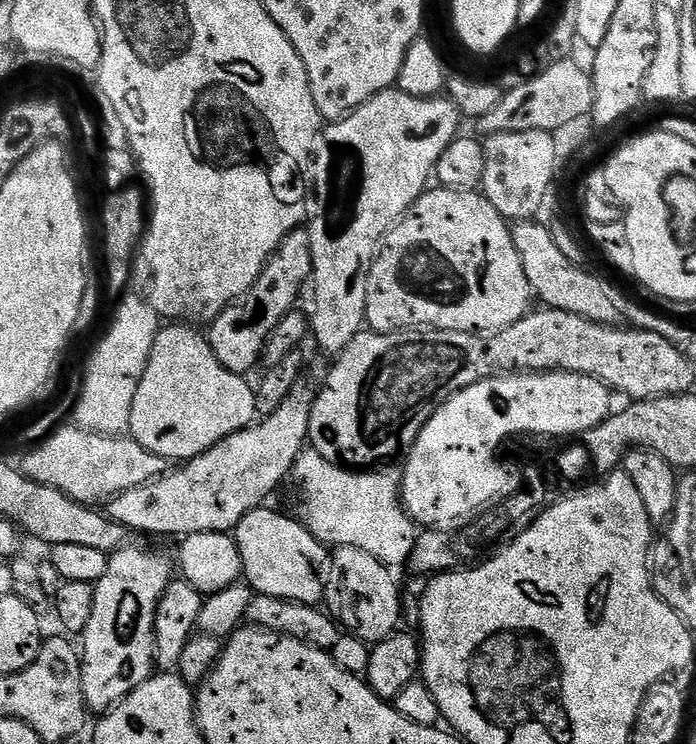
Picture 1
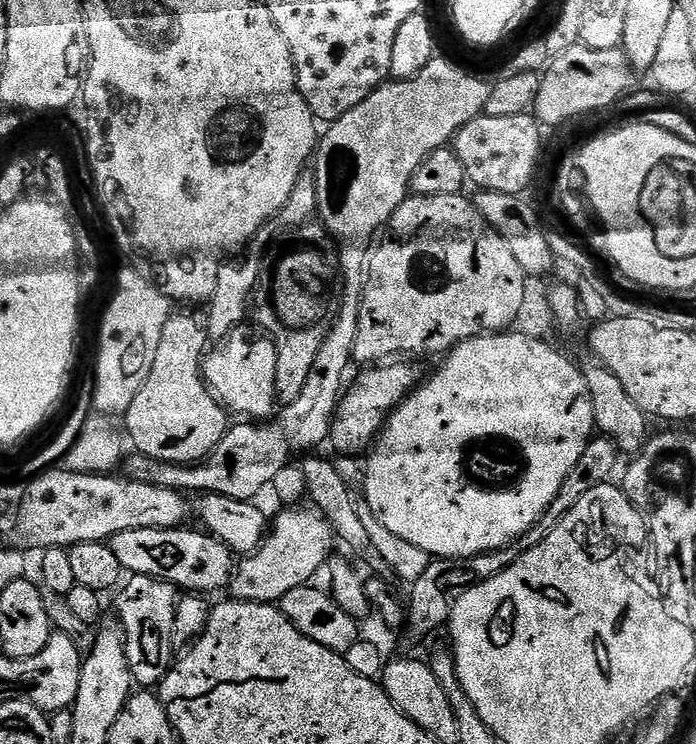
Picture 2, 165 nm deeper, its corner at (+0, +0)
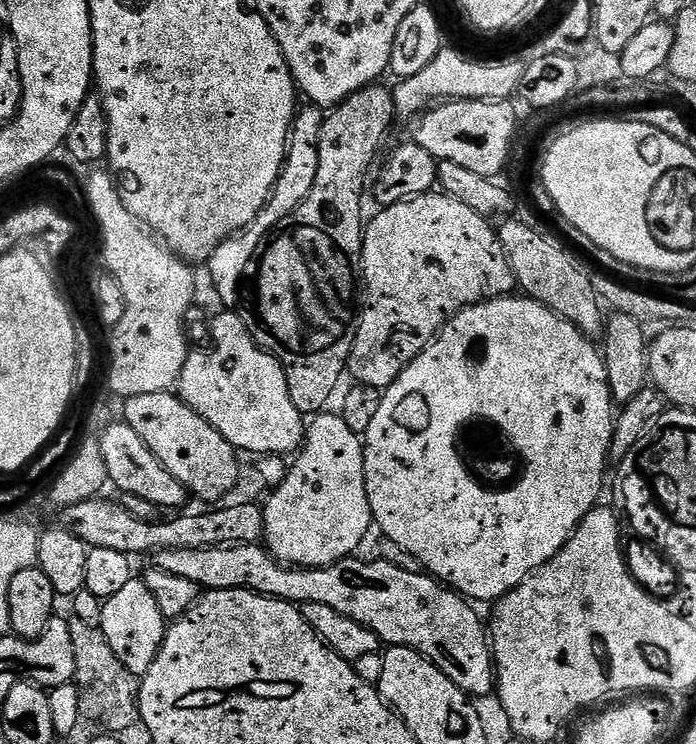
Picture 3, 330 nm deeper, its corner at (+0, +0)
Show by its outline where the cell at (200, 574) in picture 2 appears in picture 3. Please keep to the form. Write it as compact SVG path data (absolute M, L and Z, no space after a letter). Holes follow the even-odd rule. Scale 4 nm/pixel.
M233 544L227 548L162 548L155 553L155 567L160 568L163 572L170 574L178 574L178 578L190 578L190 582L198 582L201 589L211 590L214 588L245 588L247 592L256 592L260 596L272 596L276 600L284 600L288 604L303 606L305 604L317 604L318 606L330 606L330 610L338 610L338 614L346 614L346 618L354 618L354 622L358 622L362 626L366 626L370 630L374 630L374 634L378 634L378 638L385 645L394 648L413 648L415 652L420 652L430 662L434 662L434 666L438 666L438 670L442 670L442 674L446 674L446 678L450 678L450 682L454 682L464 692L471 697L491 696L494 692L496 683L496 670L492 659L492 641L490 639L489 629L480 621L480 616L475 612L473 605L469 603L465 597L451 587L445 586L439 580L425 574L423 571L418 574L410 574L410 570L402 570L398 566L394 566L390 562L386 562L382 558L376 560L356 560L360 558L349 558L347 560L339 560L337 564L331 564L325 568L294 568L287 564L280 563L267 547L260 544Z

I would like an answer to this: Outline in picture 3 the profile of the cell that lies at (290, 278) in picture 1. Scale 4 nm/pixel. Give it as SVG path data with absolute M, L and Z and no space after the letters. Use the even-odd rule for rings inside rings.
M304 106L296 113L296 119L292 122L292 130L288 141L288 155L284 158L284 169L280 177L272 187L272 195L262 206L258 218L250 222L242 232L231 236L229 240L223 240L216 247L206 261L208 272L212 275L212 284L216 287L216 296L224 303L224 306L232 306L236 300L236 291L240 288L240 280L245 279L244 271L252 260L254 250L258 250L258 242L273 228L282 218L286 218L302 202L306 202L306 194L314 187L314 178L318 175L318 142L322 134L322 122L325 113L315 106Z

